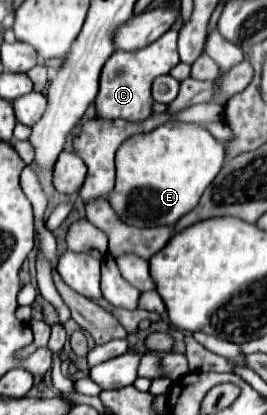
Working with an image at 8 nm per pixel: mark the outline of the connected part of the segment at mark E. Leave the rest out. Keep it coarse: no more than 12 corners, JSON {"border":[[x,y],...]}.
{"border":[[162,124],[116,152],[110,204],[130,226],[174,226],[226,144]]}

